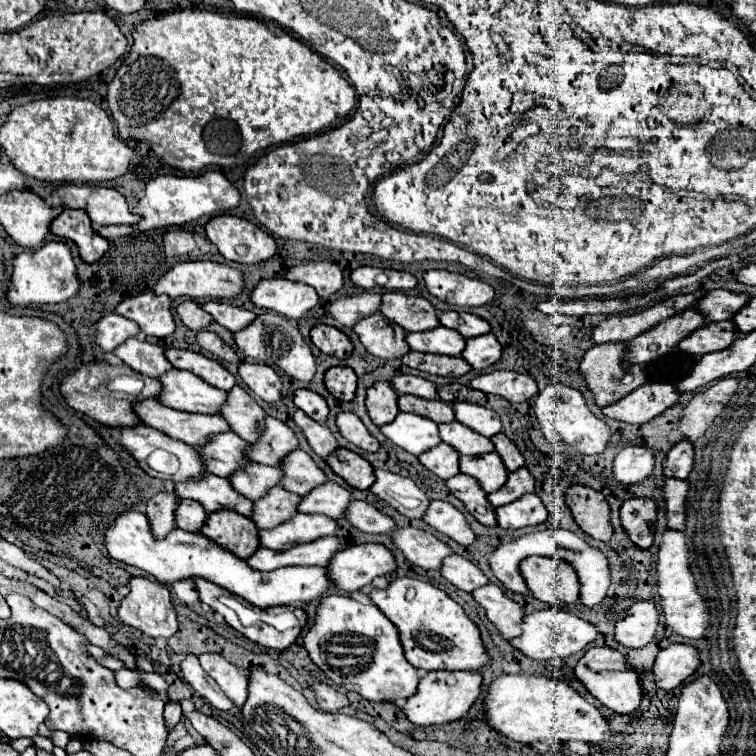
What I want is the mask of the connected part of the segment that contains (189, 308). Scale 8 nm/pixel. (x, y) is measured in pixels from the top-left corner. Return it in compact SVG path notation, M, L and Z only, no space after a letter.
M191 299L183 301L183 303L177 307L177 313L179 313L181 321L183 321L189 329L193 329L193 331L201 331L201 329L205 329L205 327L213 321L213 317L209 317L209 313L201 307L201 303L191 301Z

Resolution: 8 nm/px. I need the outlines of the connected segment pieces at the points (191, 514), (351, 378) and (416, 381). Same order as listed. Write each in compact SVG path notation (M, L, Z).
M183 499L177 507L177 527L185 531L201 531L201 527L207 521L207 511L193 499Z
M337 365L325 373L327 391L339 401L353 401L357 389L357 375L351 367Z
M397 375L391 379L391 385L395 387L397 393L411 393L423 399L435 399L437 397L437 387L435 383L415 377L415 375Z

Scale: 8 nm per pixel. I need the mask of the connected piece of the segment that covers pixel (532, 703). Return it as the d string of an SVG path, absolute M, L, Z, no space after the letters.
M501 675L491 683L485 699L485 719L489 725L513 741L531 745L545 739L555 741L583 741L583 743L605 743L615 737L609 721L601 711L585 701L569 683L555 681L545 675Z

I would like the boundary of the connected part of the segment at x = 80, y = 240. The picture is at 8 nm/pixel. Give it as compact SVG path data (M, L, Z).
M65 209L51 225L51 233L71 239L79 247L79 255L87 263L99 261L109 251L109 241L91 227L91 219L81 209Z

